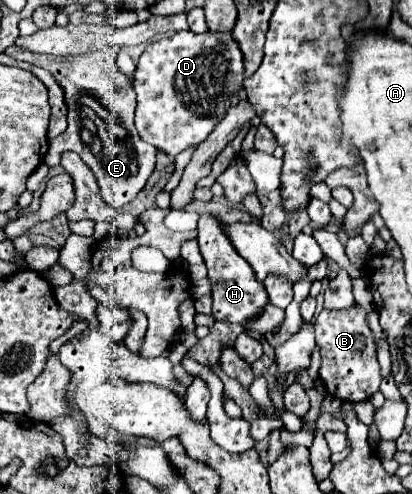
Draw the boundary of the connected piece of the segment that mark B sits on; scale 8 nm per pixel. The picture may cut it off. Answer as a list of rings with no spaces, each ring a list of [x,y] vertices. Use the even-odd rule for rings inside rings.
[[[358,305],[350,309],[322,309],[314,321],[316,343],[320,347],[320,379],[328,395],[340,401],[366,401],[380,387],[380,369],[376,359],[376,347],[372,341],[372,331],[366,325],[364,309]]]

